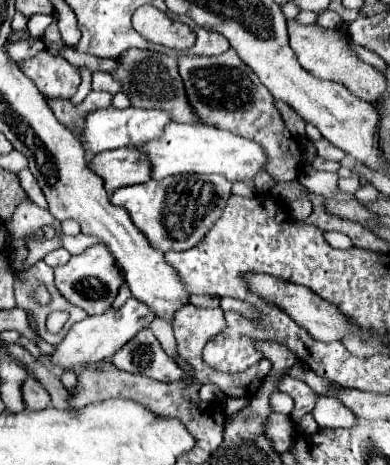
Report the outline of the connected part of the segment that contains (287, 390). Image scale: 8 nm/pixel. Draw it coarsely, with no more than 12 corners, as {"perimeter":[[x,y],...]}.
{"perimeter":[[282,378],[278,390],[294,398],[294,424],[312,412],[318,398],[310,386]]}

